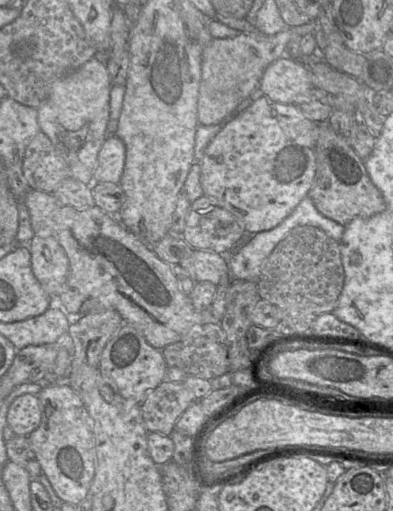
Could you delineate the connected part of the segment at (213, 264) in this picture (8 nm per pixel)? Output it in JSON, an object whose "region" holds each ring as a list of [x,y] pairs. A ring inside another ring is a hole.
{"region":[[[194,251],[195,282],[209,281],[219,285],[231,280],[227,256],[214,251]]]}

